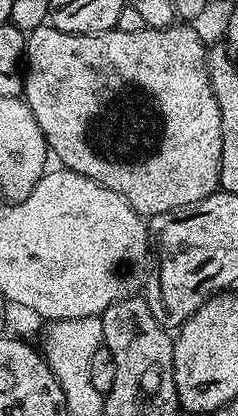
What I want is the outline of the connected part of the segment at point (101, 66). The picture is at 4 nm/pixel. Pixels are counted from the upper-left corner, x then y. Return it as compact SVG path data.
M45 24L41 28L30 31L25 38L25 73L23 75L23 93L28 108L32 110L33 119L40 126L47 141L48 151L60 158L66 169L77 172L81 176L89 176L89 180L97 180L97 184L105 184L117 196L121 196L138 214L150 216L164 214L182 206L193 204L205 196L216 193L220 189L219 169L221 168L221 108L217 108L217 96L213 96L213 88L207 71L208 47L203 46L203 38L191 24L172 24L162 30L150 28L141 32L121 32L106 30L103 34L70 34L61 32L56 26Z

